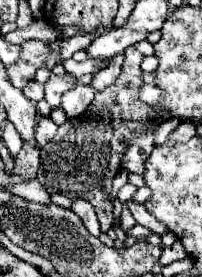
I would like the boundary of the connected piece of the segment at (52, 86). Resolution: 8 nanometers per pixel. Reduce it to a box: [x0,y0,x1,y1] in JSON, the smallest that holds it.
[46,76,76,108]

